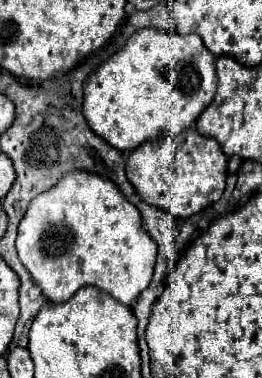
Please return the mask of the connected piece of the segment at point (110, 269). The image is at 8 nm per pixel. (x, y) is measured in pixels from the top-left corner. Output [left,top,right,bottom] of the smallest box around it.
[16,171,156,305]

